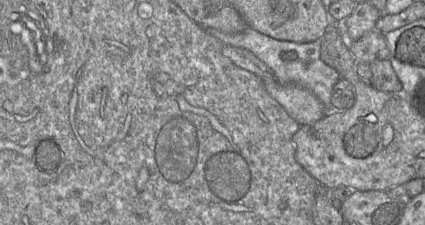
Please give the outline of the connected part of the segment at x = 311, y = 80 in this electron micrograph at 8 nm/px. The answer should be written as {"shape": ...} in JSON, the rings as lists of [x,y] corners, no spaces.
{"shape":[[[246,28],[243,32],[234,34],[227,34],[216,29],[206,29],[206,31],[224,45],[249,50],[270,68],[279,84],[295,84],[303,87],[322,102],[327,112],[333,111],[331,108],[332,91],[341,77],[335,69],[321,60],[321,38],[310,43],[295,43],[274,39],[251,28]]]}

